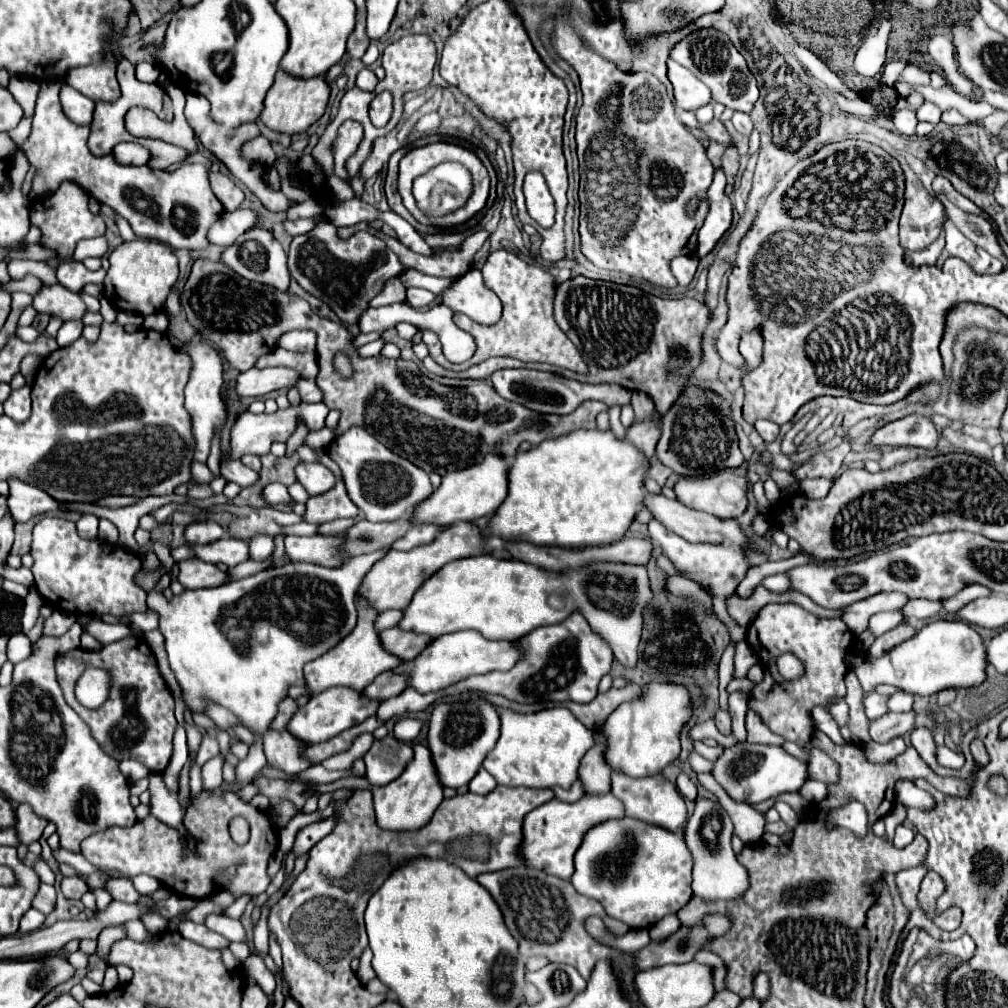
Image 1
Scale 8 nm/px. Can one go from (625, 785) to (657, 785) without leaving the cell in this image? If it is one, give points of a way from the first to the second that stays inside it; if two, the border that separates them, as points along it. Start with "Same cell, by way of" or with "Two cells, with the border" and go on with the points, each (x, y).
Same cell, by way of (641, 782)

